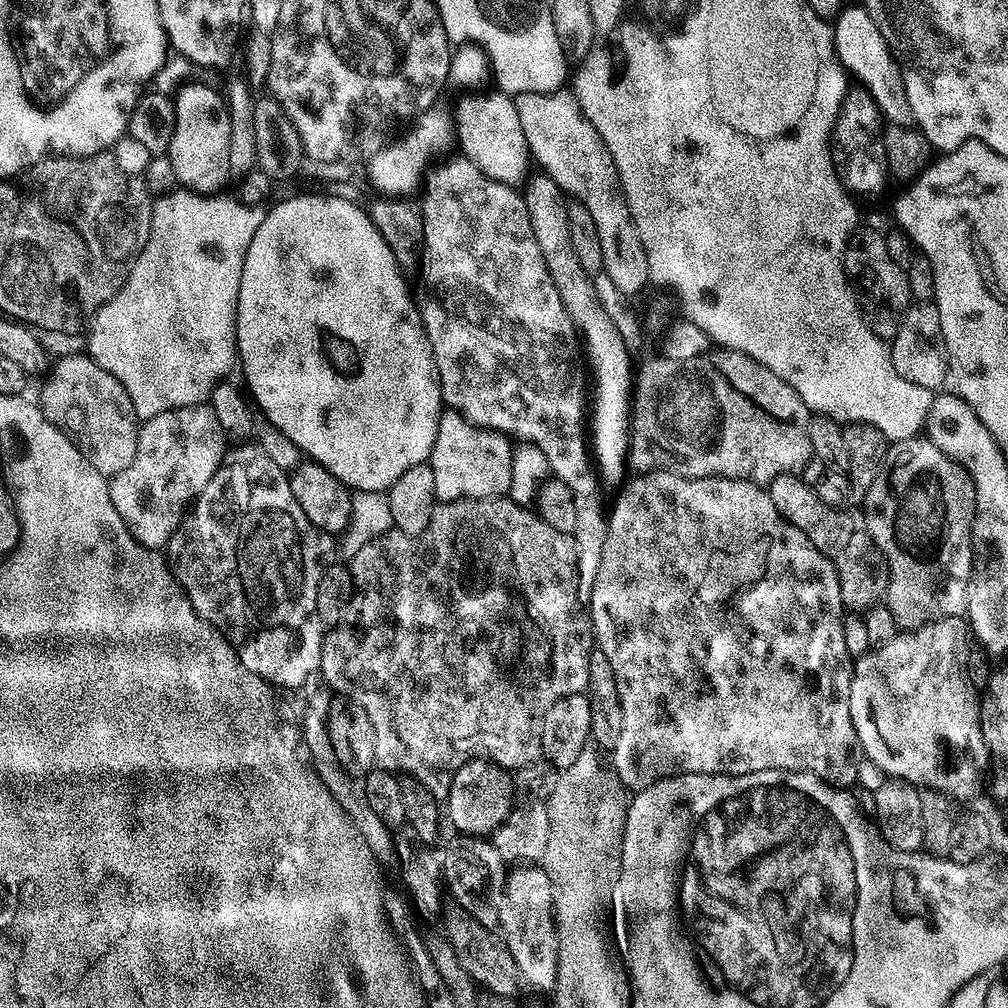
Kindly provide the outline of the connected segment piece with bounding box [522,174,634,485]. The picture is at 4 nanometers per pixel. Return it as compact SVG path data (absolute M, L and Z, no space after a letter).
M543 174L535 176L533 175L522 188L526 210L530 214L530 226L534 229L538 250L542 250L546 270L550 270L550 278L558 290L558 298L562 298L562 306L566 306L566 314L570 314L572 324L582 341L583 355L584 352L588 355L588 364L596 371L592 376L592 384L590 380L590 408L591 411L592 408L596 411L590 416L590 424L592 420L590 452L594 457L594 468L603 483L605 480L608 484L619 485L625 479L624 468L626 472L628 464L634 364L632 368L632 360L628 357L631 356L630 350L622 342L618 326L610 322L606 310L602 310L602 302L596 300L594 279L586 270L582 270L582 265L578 263L578 257L574 254L574 246L570 242L569 219L566 218L569 197L564 195L550 177Z

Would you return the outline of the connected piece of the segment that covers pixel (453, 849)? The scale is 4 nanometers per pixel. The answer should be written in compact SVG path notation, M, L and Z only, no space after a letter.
M453 835L448 849L443 849L443 881L447 891L452 891L454 904L477 919L484 927L495 929L500 922L500 910L504 907L504 881L506 862L494 850L491 839L482 836Z

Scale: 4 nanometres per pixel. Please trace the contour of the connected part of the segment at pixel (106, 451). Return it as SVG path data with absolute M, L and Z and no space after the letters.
M87 354L62 356L55 363L47 369L40 388L38 403L42 414L72 439L82 458L86 458L98 474L109 478L122 474L122 470L134 462L140 433L130 394L122 390L122 382L118 382L114 374L102 370Z

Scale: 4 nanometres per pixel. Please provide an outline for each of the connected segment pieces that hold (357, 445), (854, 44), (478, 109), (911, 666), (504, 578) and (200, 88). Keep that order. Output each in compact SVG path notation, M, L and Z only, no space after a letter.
M292 196L289 200L282 201L281 204L274 204L265 211L264 221L258 226L254 238L250 238L250 250L246 250L246 262L242 262L242 286L238 290L238 310L236 311L236 355L239 371L244 371L243 387L250 395L251 403L258 407L259 413L267 417L274 426L278 426L278 429L282 430L282 433L286 434L291 442L294 442L297 450L311 463L321 464L323 468L330 470L330 474L334 474L334 478L338 478L350 490L387 493L388 489L394 486L394 482L398 482L398 478L402 478L402 474L406 474L406 470L410 470L410 466L427 464L431 461L434 438L438 434L440 413L445 407L444 400L440 396L440 379L434 362L434 350L430 346L430 338L424 329L417 301L412 301L412 296L408 293L408 284L404 281L407 280L405 273L400 271L386 238L382 238L382 234L378 234L378 226L374 226L371 215L365 209L363 212L354 201L343 200L340 196Z
M862 6L845 7L834 21L834 35L836 57L840 59L840 65L844 67L845 73L860 78L859 83L874 98L881 117L894 126L913 127L916 119L914 110L910 110L910 98L906 98L906 82L902 78L902 70L888 49L886 38L882 38L882 30L874 26L874 18L870 18L868 11Z
M492 90L489 96L462 101L456 116L454 136L458 144L460 140L463 159L474 162L474 166L478 166L478 170L482 170L482 174L494 182L520 186L529 179L530 153L526 134L522 130L522 118L518 118L513 97L507 92Z
M951 616L942 620L935 620L921 628L901 631L886 646L873 648L864 656L855 657L852 665L852 681L850 682L850 718L854 722L856 731L856 743L859 751L867 760L874 762L884 771L885 777L897 780L907 780L909 784L919 786L924 790L941 792L953 801L972 800L980 791L985 791L986 781L990 776L990 761L988 759L988 747L982 736L980 725L980 700L977 689L973 688L968 680L968 651L970 649L970 625L967 619Z
M495 496L489 500L445 500L437 503L434 514L430 514L430 526L426 526L426 530L422 530L422 534L411 536L410 534L402 534L395 530L382 534L378 538L374 538L374 542L366 542L366 546L362 546L356 554L351 556L350 567L353 576L353 598L349 604L349 609L346 610L345 617L327 629L324 637L324 645L322 646L319 673L326 676L326 682L329 683L333 693L337 697L347 698L349 701L362 706L363 710L366 710L367 717L371 719L371 723L374 726L374 735L377 738L375 767L385 768L387 772L418 778L430 790L430 794L434 794L437 798L444 798L447 797L448 791L450 790L454 774L466 762L483 758L485 760L491 760L492 763L498 765L500 768L515 770L522 766L530 766L534 761L543 757L542 726L546 722L546 713L550 711L550 706L554 706L554 702L558 702L558 698L566 698L570 694L584 692L587 689L588 679L590 678L590 654L594 647L592 618L582 596L580 600L582 589L580 587L578 550L576 549L576 539L573 538L572 533L554 530L554 526L550 526L550 522L542 519L531 507L516 504L510 498L503 496Z
M187 83L175 93L176 121L174 122L174 138L170 138L168 160L174 166L177 185L189 192L199 194L216 194L224 183L230 180L230 118L225 97L204 84Z

